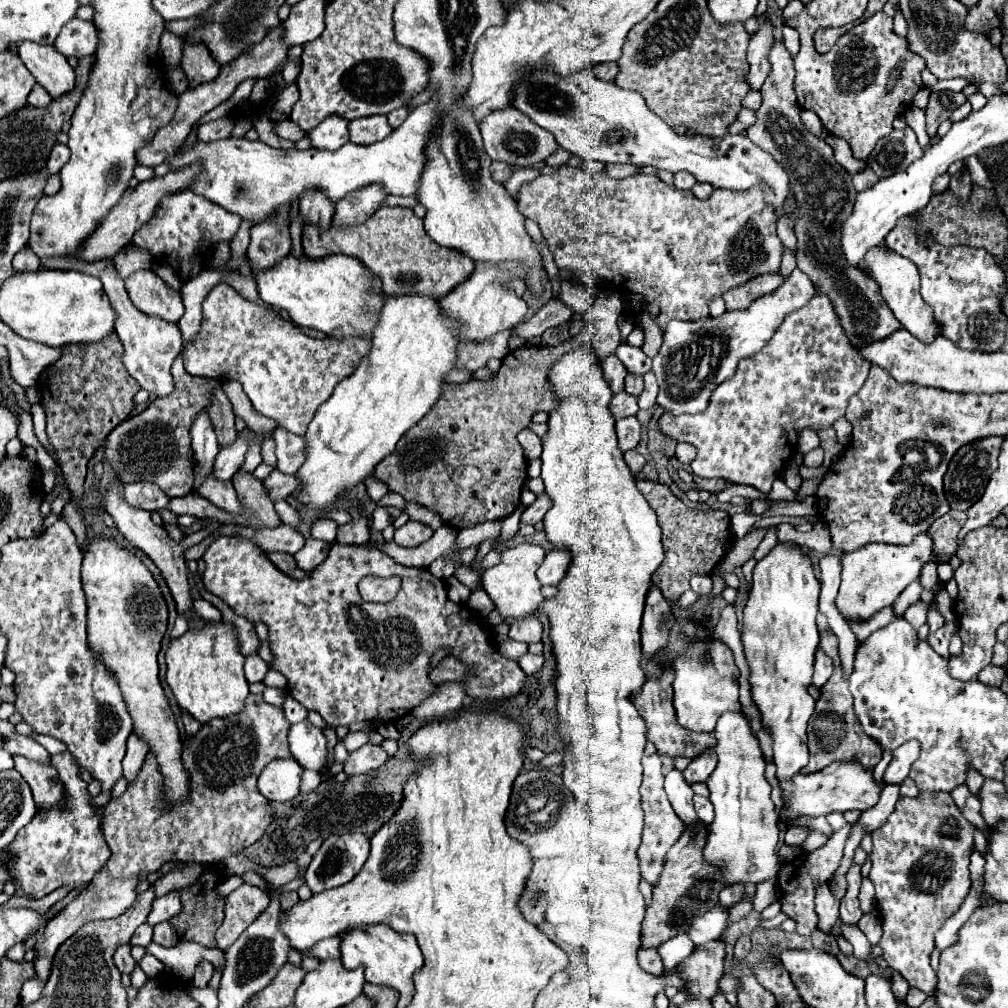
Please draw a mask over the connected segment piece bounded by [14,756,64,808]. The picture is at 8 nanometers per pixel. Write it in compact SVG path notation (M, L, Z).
M14 756L14 768L22 774L22 778L30 784L32 796L38 808L52 808L64 802L62 784L58 780L56 770L48 762L36 762L26 756Z

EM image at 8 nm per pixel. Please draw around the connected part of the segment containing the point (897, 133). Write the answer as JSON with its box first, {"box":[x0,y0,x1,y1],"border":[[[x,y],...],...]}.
{"box":[866,126,924,178],"border":[[[906,126],[904,130],[892,130],[888,136],[880,138],[876,148],[866,158],[866,164],[876,172],[878,178],[888,178],[908,168],[908,164],[920,156],[924,156],[924,150],[918,144],[914,130]]]}

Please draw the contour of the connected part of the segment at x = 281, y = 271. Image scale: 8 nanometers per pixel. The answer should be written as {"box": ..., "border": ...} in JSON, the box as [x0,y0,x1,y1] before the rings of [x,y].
{"box":[252,254,384,336],"border":[[[288,254],[268,268],[252,268],[260,298],[274,306],[284,308],[292,322],[306,328],[316,328],[328,336],[372,336],[384,296],[372,292],[374,274],[360,264],[360,260],[344,254],[330,254],[324,258],[308,258]]]}

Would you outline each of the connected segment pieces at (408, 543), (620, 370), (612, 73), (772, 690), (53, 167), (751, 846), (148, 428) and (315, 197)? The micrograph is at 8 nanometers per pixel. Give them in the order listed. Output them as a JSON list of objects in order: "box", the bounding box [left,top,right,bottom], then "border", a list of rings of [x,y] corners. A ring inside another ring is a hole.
[{"box":[394,520,434,548],"border":[[[408,520],[404,526],[400,526],[394,534],[394,542],[398,546],[404,546],[404,548],[414,548],[414,546],[420,546],[422,542],[430,540],[434,534],[434,530],[428,526],[428,524],[422,524],[422,522],[416,522],[416,520]]]},{"box":[602,354,628,394],"border":[[[610,354],[602,360],[602,368],[604,368],[604,374],[606,374],[606,380],[612,388],[614,394],[622,392],[624,390],[624,376],[628,374],[628,370],[624,368],[624,364],[616,358],[616,354]]]},{"box":[592,62,620,80],"border":[[[604,62],[604,64],[598,64],[596,68],[592,68],[594,72],[596,72],[596,78],[600,78],[600,80],[614,80],[616,76],[618,76],[618,72],[620,72],[620,68],[618,68],[618,64],[616,62]]]},{"box":[742,542,820,782],"border":[[[778,542],[762,560],[756,562],[754,566],[754,576],[752,576],[752,588],[750,588],[750,596],[748,596],[748,602],[746,602],[746,608],[744,608],[744,634],[742,634],[742,644],[744,644],[744,652],[746,652],[746,660],[750,664],[750,684],[752,684],[752,700],[754,704],[758,706],[760,714],[762,714],[762,722],[764,726],[768,726],[772,730],[772,736],[774,736],[774,764],[778,768],[776,776],[780,780],[786,780],[790,782],[794,774],[798,774],[806,764],[808,764],[808,746],[806,746],[806,726],[808,726],[808,720],[814,712],[814,698],[810,696],[808,692],[808,684],[812,682],[812,666],[814,666],[814,652],[818,648],[818,642],[820,642],[820,636],[818,636],[818,630],[816,630],[816,614],[818,614],[818,600],[820,600],[820,580],[816,578],[814,574],[814,568],[812,568],[812,562],[810,562],[810,556],[804,554],[800,550],[800,544],[796,542]]]},{"box":[46,144,70,174],"border":[[[56,144],[48,156],[46,168],[50,170],[50,174],[58,174],[62,166],[68,162],[68,158],[70,158],[70,148],[66,144]]]},{"box":[704,710,778,884],"border":[[[728,710],[720,716],[716,728],[718,766],[706,780],[716,816],[708,826],[704,858],[724,870],[726,884],[758,884],[776,876],[778,870],[778,814],[770,800],[770,784],[764,776],[766,760],[760,742],[752,732],[744,710]]]},{"box":[106,358,218,498],"border":[[[176,358],[172,366],[176,392],[168,398],[156,398],[150,406],[130,420],[124,420],[106,438],[106,458],[114,466],[116,476],[128,482],[154,482],[170,498],[192,494],[194,474],[190,464],[190,436],[188,428],[200,408],[208,404],[208,396],[218,388],[218,380],[206,376],[192,376],[184,370],[182,358]]]},{"box":[300,188,336,228],"border":[[[310,188],[302,194],[300,198],[300,214],[304,218],[304,222],[312,222],[318,224],[320,228],[330,228],[332,226],[332,216],[336,204],[332,200],[328,200],[328,196],[316,188]]]}]

